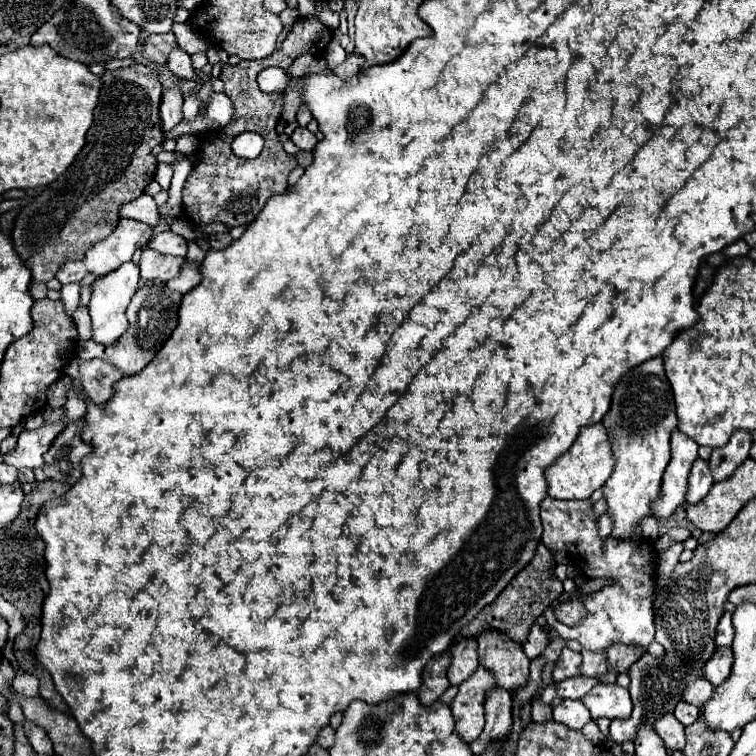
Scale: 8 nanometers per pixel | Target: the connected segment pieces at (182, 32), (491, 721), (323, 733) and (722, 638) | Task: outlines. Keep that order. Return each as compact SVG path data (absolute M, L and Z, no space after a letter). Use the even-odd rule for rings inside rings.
M174 24L172 26L172 32L174 32L174 36L176 36L176 42L178 42L178 46L186 52L186 54L196 54L196 52L204 52L206 50L206 40L200 36L200 34L196 34L196 32L192 32L186 24Z
M496 688L486 698L486 726L478 740L470 744L473 754L482 754L486 748L492 746L492 742L506 738L510 730L512 730L512 696L506 690Z
M324 726L320 732L318 732L318 738L316 742L322 746L322 748L330 748L334 744L334 730L330 726Z
M726 612L720 618L718 630L716 630L716 646L730 646L734 638L734 626L732 626L732 614Z

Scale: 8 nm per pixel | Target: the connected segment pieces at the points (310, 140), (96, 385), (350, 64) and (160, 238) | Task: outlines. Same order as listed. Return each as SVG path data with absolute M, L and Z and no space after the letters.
M296 128L290 140L300 148L300 150L312 150L316 146L316 136L308 128Z
M80 360L80 380L84 394L94 404L104 404L112 396L112 386L116 380L120 380L120 370L114 370L108 362L96 360Z
M348 54L346 62L340 64L338 68L334 68L334 74L340 76L340 78L348 78L348 76L354 76L356 72L360 72L364 66L362 66L362 58L358 54Z
M166 230L166 232L156 234L156 236L148 242L148 248L156 250L156 252L160 252L160 254L182 256L182 258L184 258L186 252L188 252L188 242L186 242L182 236Z

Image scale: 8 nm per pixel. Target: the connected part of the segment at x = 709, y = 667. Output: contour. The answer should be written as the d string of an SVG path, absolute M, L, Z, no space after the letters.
M716 648L710 662L706 662L706 666L704 666L704 676L714 686L718 686L730 676L730 668L732 668L732 650L730 648Z

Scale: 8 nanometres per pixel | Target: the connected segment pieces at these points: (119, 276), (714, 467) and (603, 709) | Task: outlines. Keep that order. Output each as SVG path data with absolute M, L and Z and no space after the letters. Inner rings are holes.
M132 262L122 264L118 270L106 274L102 280L96 280L92 284L92 300L88 304L88 312L92 318L92 340L98 344L116 344L118 338L128 330L128 320L126 320L126 308L140 288L140 274L138 266Z
M734 432L730 442L724 448L718 448L712 452L708 464L714 482L724 482L734 474L734 470L748 458L752 446L752 434L750 432Z
M596 684L584 698L582 704L590 710L592 718L630 718L632 700L626 688L618 684Z

